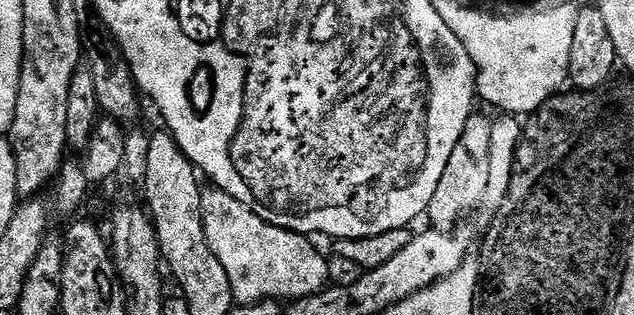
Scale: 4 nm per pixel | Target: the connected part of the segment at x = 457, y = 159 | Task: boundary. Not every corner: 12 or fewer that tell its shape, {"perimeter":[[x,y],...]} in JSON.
{"perimeter":[[473,114],[427,206],[453,231],[490,182],[494,124]]}

